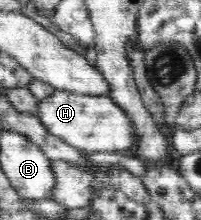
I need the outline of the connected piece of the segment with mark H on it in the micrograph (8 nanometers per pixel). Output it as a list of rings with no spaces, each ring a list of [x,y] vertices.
[[[57,90],[39,103],[39,121],[53,136],[81,151],[125,151],[136,146],[136,132],[129,116],[109,95],[80,95]]]

